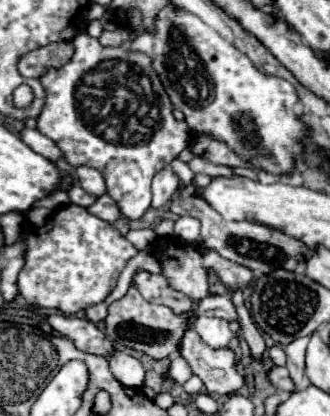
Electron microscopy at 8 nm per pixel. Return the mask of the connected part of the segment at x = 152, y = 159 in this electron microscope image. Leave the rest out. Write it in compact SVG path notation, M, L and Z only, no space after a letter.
M78 33L74 37L76 53L62 69L50 69L40 81L46 89L46 105L38 117L38 131L50 137L62 151L64 159L78 167L90 165L98 169L108 185L108 195L116 201L122 215L128 219L140 219L150 207L152 177L170 165L190 143L190 129L186 123L178 123L172 115L172 103L154 73L150 59L142 53L124 51L122 47L102 47L98 39Z

